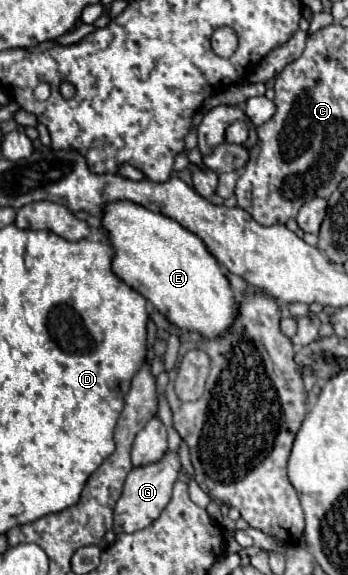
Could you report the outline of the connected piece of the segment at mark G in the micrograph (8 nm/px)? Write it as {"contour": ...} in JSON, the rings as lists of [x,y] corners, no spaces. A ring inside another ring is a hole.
{"contour":[[[168,450],[162,460],[158,460],[156,464],[148,464],[148,466],[140,466],[134,468],[124,484],[122,496],[114,506],[114,532],[122,534],[122,532],[136,532],[146,528],[148,524],[152,524],[160,512],[166,508],[166,504],[170,502],[172,496],[172,486],[178,480],[180,474],[180,456],[178,452]]]}

